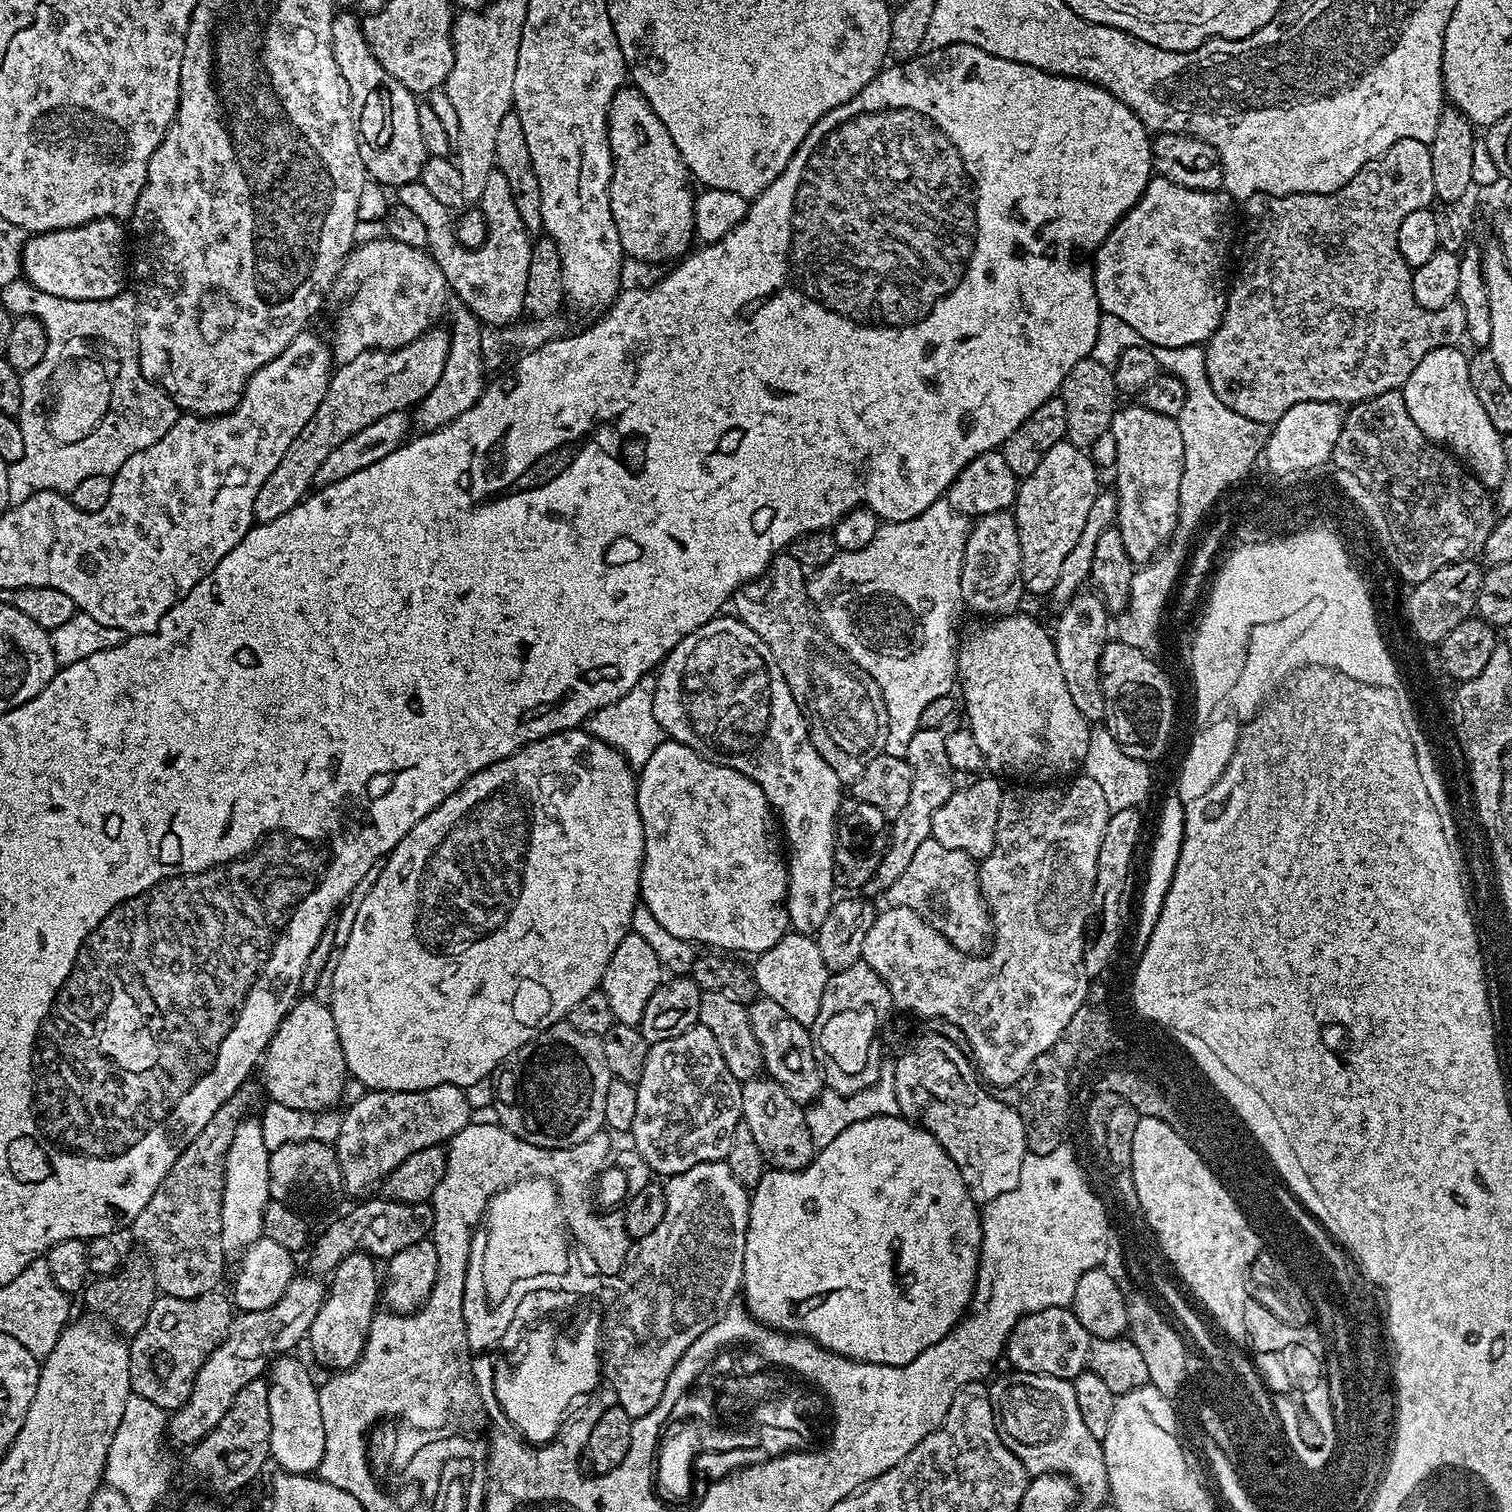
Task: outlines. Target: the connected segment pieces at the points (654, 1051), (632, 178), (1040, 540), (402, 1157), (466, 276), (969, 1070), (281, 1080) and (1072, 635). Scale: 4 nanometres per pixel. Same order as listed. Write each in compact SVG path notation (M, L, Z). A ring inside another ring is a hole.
M695 1024L678 1038L651 1045L642 1078L635 1085L638 1107L630 1139L657 1177L677 1176L706 1162L727 1161L734 1126L742 1123L741 1081L730 1074L706 1026Z
M625 86L620 88L610 102L610 110L608 111L608 137L610 138L610 150L612 151L612 181L610 182L610 210L614 214L614 222L618 226L618 238L622 242L625 253L629 257L632 256L636 260L672 260L679 261L688 255L694 244L695 233L695 202L694 189L688 185L690 181L690 173L686 162L682 158L682 154L678 154L678 146L674 146L674 138L670 138L670 130L666 130L666 126L658 118L658 114L654 114L654 110L650 106L650 102L645 96L639 92L634 86Z
M1068 439L1059 440L1046 458L1038 462L1034 474L1023 477L1016 490L1014 515L1020 539L1020 582L1025 593L1044 596L1055 593L1062 574L1066 554L1074 550L1074 542L1082 538L1090 506L1102 490L1098 469L1085 449L1074 446Z
M443 1084L426 1090L414 1090L413 1092L373 1092L363 1093L340 1117L340 1133L334 1142L338 1166L341 1168L343 1191L348 1191L352 1198L360 1198L372 1187L379 1185L384 1179L406 1162L410 1154L414 1154L423 1148L434 1148L443 1145L452 1139L458 1130L468 1125L472 1118L473 1105L468 1104L469 1093L459 1088L457 1084Z
M498 170L492 172L486 181L486 190L482 190L478 206L482 214L486 214L488 233L484 245L473 252L466 250L456 240L453 213L442 206L442 202L437 202L424 184L402 184L398 192L399 204L407 206L426 225L427 251L434 262L438 262L442 274L448 280L449 289L455 295L456 292L460 295L464 303L461 305L484 326L507 326L519 321L524 312L526 274L530 274L530 254L534 240L522 222L522 214L518 214L518 206L514 206L514 194L510 194L510 182L506 182L506 174Z
M943 1034L924 1036L915 1041L907 1052L895 1057L894 1090L898 1094L900 1115L918 1122L925 1128L950 1154L950 1158L958 1166L962 1178L968 1183L968 1189L977 1205L988 1204L998 1194L1006 1194L1006 1190L1014 1190L1018 1186L1018 1178L1022 1174L1022 1162L1026 1155L1028 1139L1022 1126L1022 1118L1016 1109L1005 1104L1003 1099L991 1096L989 1089L978 1079L977 1069L969 1057L954 1046Z
M297 999L268 1043L268 1050L262 1057L263 1068L262 1088L271 1103L290 1106L303 1112L323 1112L337 1107L336 1103L344 1096L344 1087L350 1084L350 1077L342 1046L338 1042L338 1026L334 1026L334 1014L323 999Z
M1077 591L1065 603L1068 605L1061 610L1060 617L1056 620L1054 639L1058 666L1062 666L1062 674L1066 678L1066 690L1070 690L1074 706L1078 706L1078 714L1082 714L1082 718L1086 718L1089 725L1096 726L1104 720L1106 714L1100 659L1104 646L1110 639L1110 613L1095 591L1084 591Z

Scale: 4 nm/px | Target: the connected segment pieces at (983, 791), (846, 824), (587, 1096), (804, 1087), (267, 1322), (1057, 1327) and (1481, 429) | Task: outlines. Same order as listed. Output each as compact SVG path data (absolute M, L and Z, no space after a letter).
M984 774L976 779L974 786L953 790L950 798L946 798L946 802L942 802L942 806L938 806L934 813L932 839L942 842L942 846L950 846L950 850L962 850L973 858L989 856L996 844L998 810L1002 810L1005 793L999 782L995 775Z
M849 799L841 803L840 815L836 817L836 845L832 863L832 877L837 889L845 888L848 894L867 889L888 849L889 831L890 821L882 814L882 810L861 800Z
M561 1022L542 1030L508 1059L495 1073L496 1100L494 1107L500 1127L539 1148L569 1148L586 1142L595 1132L605 1127L606 1086L613 1080L612 1071L606 1066L606 1054L602 1054L599 1036L582 1034L567 1022Z
M766 995L753 1000L748 1013L754 1038L758 1038L758 1046L762 1050L767 1075L779 1082L782 1090L790 1094L790 1098L794 1098L802 1106L811 1105L826 1084L811 1031L805 1025L794 1022L794 1018L790 1018L790 1014L786 1014L786 1010L778 1006L778 1002Z
M302 1274L293 1277L282 1298L274 1306L237 1315L228 1336L208 1355L198 1370L190 1398L171 1413L167 1439L171 1443L173 1440L176 1444L191 1446L208 1436L210 1430L222 1422L226 1410L230 1410L234 1394L238 1394L238 1390L242 1390L242 1386L249 1382L261 1379L269 1371L275 1357L291 1353L292 1347L307 1337L311 1323L324 1305L325 1295L326 1284L323 1279L312 1274Z
M1071 1307L1047 1308L1037 1312L1029 1312L1015 1324L1012 1332L1008 1335L1008 1347L1006 1349L1006 1360L1012 1363L1011 1367L1018 1372L1029 1372L1039 1376L1053 1376L1059 1380L1075 1380L1078 1374L1083 1372L1093 1372L1110 1386L1110 1390L1117 1396L1126 1394L1130 1390L1149 1387L1148 1379L1150 1370L1146 1370L1146 1358L1142 1358L1142 1353L1138 1346L1134 1346L1131 1339L1121 1338L1118 1340L1098 1340L1078 1322L1076 1315L1072 1313Z
M1456 346L1430 350L1430 354L1414 366L1402 389L1406 410L1410 410L1414 426L1418 426L1428 440L1447 445L1451 455L1459 458L1467 471L1485 488L1494 490L1502 482L1502 474L1506 470L1506 458L1502 458L1504 436L1494 430L1494 422L1486 418L1482 402L1478 402L1478 394L1474 394L1470 386L1468 356L1460 350Z

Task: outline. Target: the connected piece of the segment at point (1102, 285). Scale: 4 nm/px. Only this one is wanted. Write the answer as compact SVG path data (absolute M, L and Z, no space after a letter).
M1153 175L1142 198L1095 249L1092 277L1101 313L1113 321L1122 319L1153 349L1207 344L1228 304L1226 281L1230 272L1224 269L1228 264L1228 204L1229 197L1223 191L1203 192Z

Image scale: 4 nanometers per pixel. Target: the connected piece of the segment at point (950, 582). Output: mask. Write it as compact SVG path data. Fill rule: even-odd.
M941 498L932 503L925 512L910 518L906 522L884 522L881 523L878 534L874 534L874 542L870 546L862 546L862 550L853 552L837 551L833 560L826 562L826 566L815 569L807 577L808 602L814 609L815 619L818 621L821 629L827 634L828 638L837 644L842 651L848 654L848 657L856 663L882 690L882 698L886 702L886 714L888 715L888 733L886 734L886 746L883 755L907 757L908 743L910 738L914 738L920 726L922 710L926 710L926 702L934 702L934 698L942 698L949 695L951 686L956 680L956 652L954 645L957 643L956 636L952 633L952 627L956 624L956 607L961 607L960 599L960 563L966 550L966 538L970 527L969 517L963 516L946 498Z

